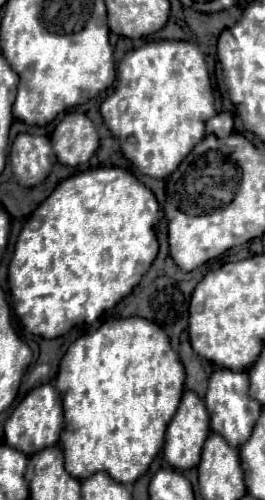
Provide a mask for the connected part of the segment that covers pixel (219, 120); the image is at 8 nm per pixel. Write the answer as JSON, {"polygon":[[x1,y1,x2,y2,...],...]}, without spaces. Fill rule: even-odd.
{"polygon":[[220,112,211,121,206,123,206,135,213,134,217,137,229,137,234,131,234,117,228,112]]}

